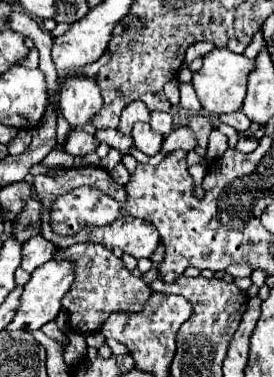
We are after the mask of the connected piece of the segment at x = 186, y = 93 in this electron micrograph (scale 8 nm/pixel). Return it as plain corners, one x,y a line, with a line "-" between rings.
179,82
179,89
180,105
185,109
193,111
193,113
198,113
201,110
201,104
197,100
197,96
195,96
195,90
193,90
191,83

